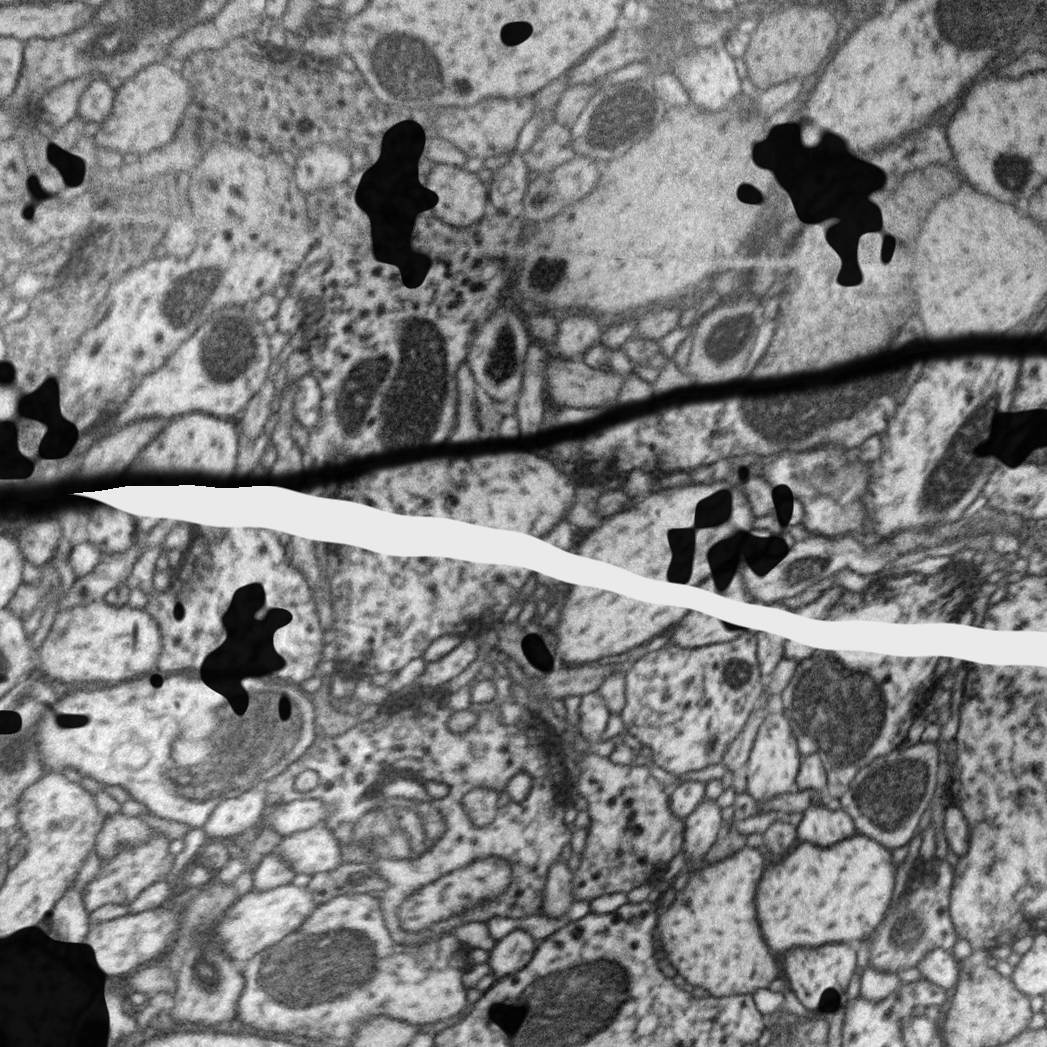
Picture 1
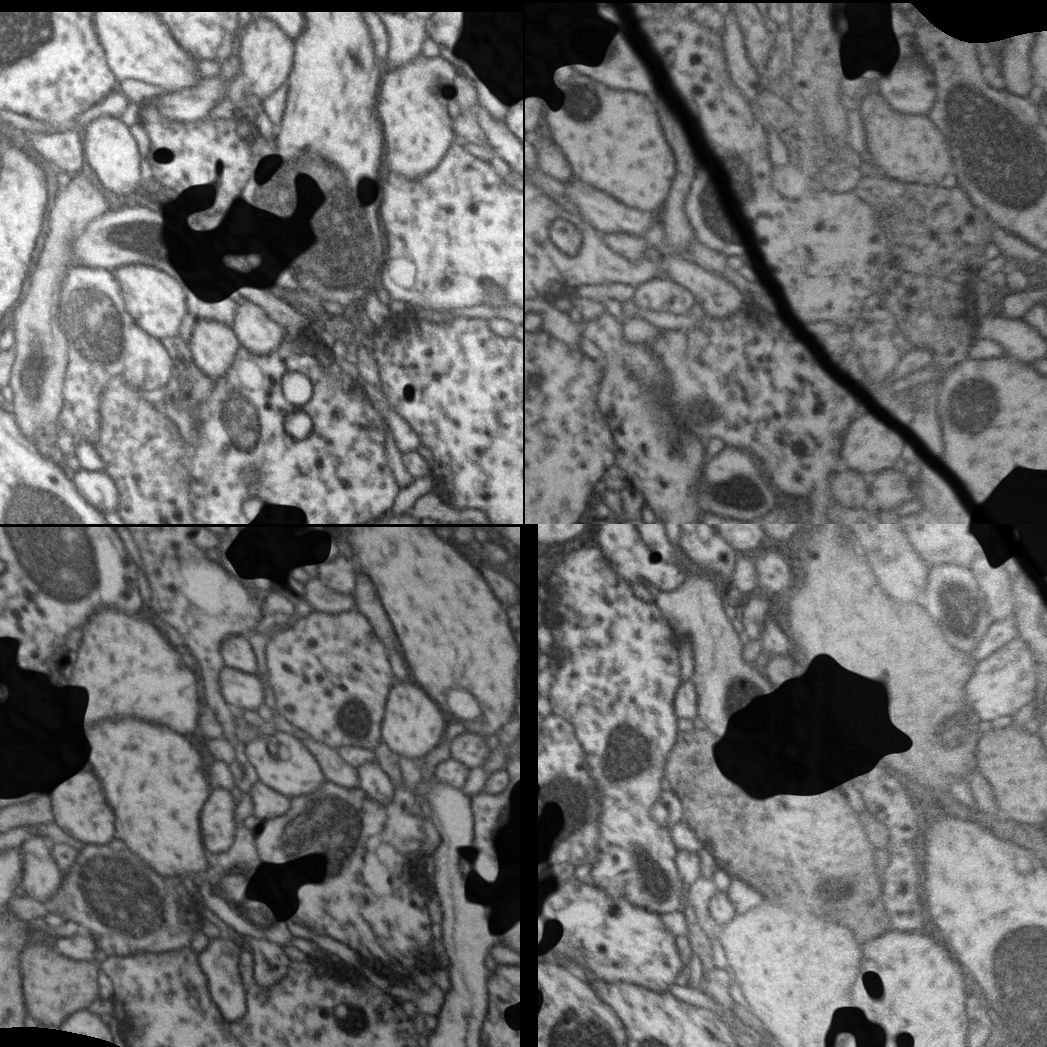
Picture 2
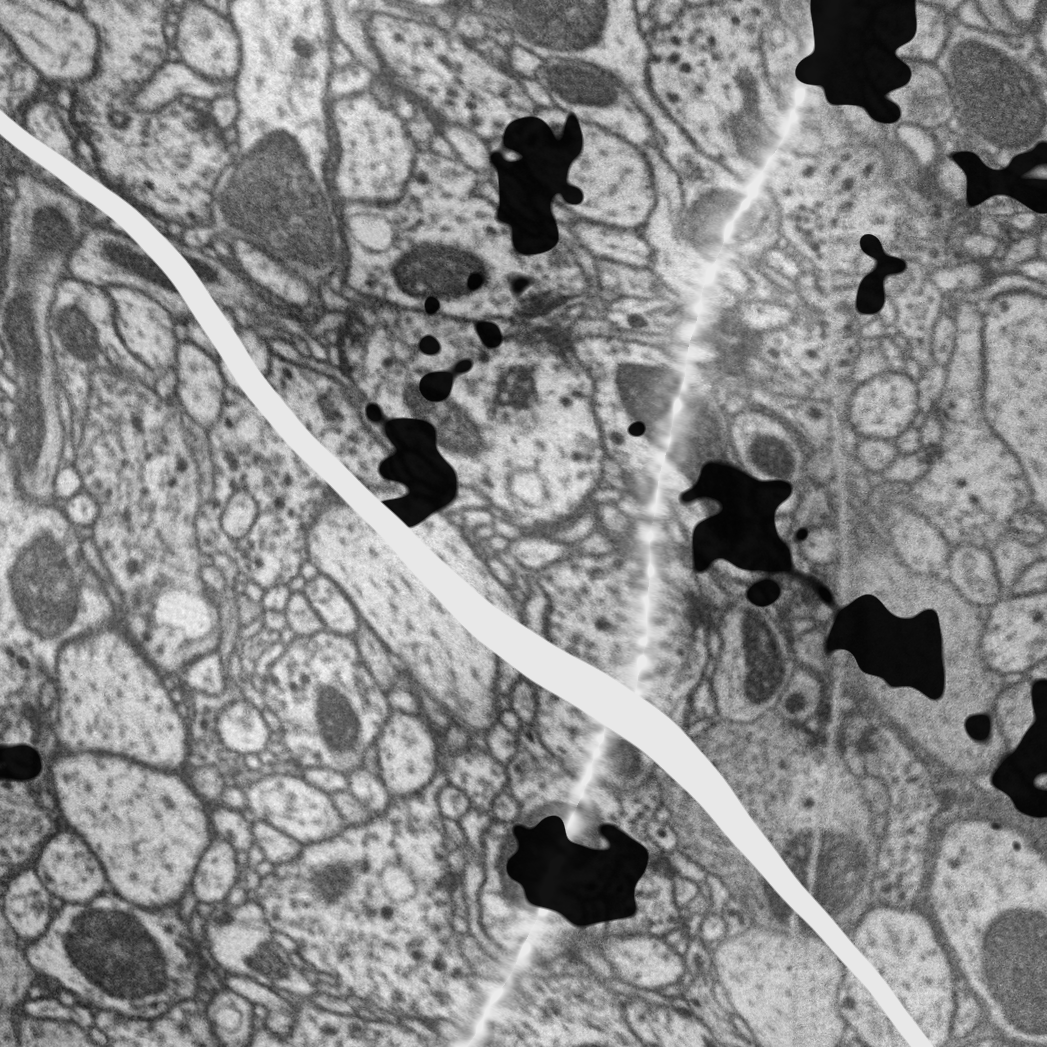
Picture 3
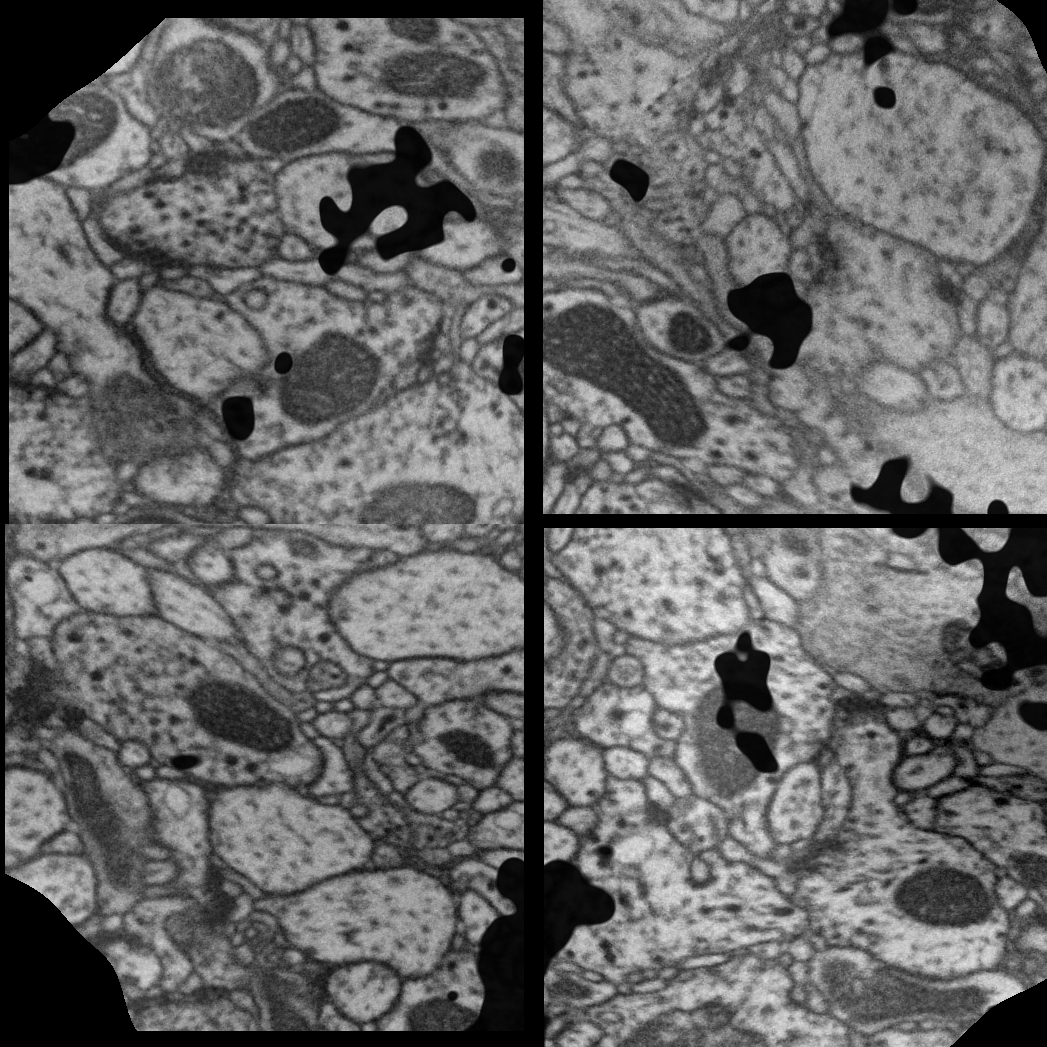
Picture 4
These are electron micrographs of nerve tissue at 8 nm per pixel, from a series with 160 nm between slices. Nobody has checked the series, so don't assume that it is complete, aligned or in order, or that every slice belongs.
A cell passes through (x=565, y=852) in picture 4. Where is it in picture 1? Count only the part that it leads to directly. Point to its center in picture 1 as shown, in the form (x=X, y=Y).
(x=775, y=763)

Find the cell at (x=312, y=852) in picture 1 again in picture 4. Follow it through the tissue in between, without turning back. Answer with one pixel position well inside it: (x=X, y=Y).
(x=192, y=608)

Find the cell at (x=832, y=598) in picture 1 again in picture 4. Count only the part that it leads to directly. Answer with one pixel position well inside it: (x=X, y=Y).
(x=519, y=779)

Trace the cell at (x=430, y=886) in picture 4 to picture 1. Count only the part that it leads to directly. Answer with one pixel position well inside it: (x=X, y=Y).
(x=816, y=896)

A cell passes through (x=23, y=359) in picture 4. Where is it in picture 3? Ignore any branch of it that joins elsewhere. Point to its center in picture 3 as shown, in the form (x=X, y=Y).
(x=175, y=80)

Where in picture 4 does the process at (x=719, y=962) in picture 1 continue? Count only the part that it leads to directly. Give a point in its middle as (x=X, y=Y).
(x=283, y=839)

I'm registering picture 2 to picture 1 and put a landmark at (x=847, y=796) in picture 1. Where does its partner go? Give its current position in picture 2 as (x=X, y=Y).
(x=245, y=843)

